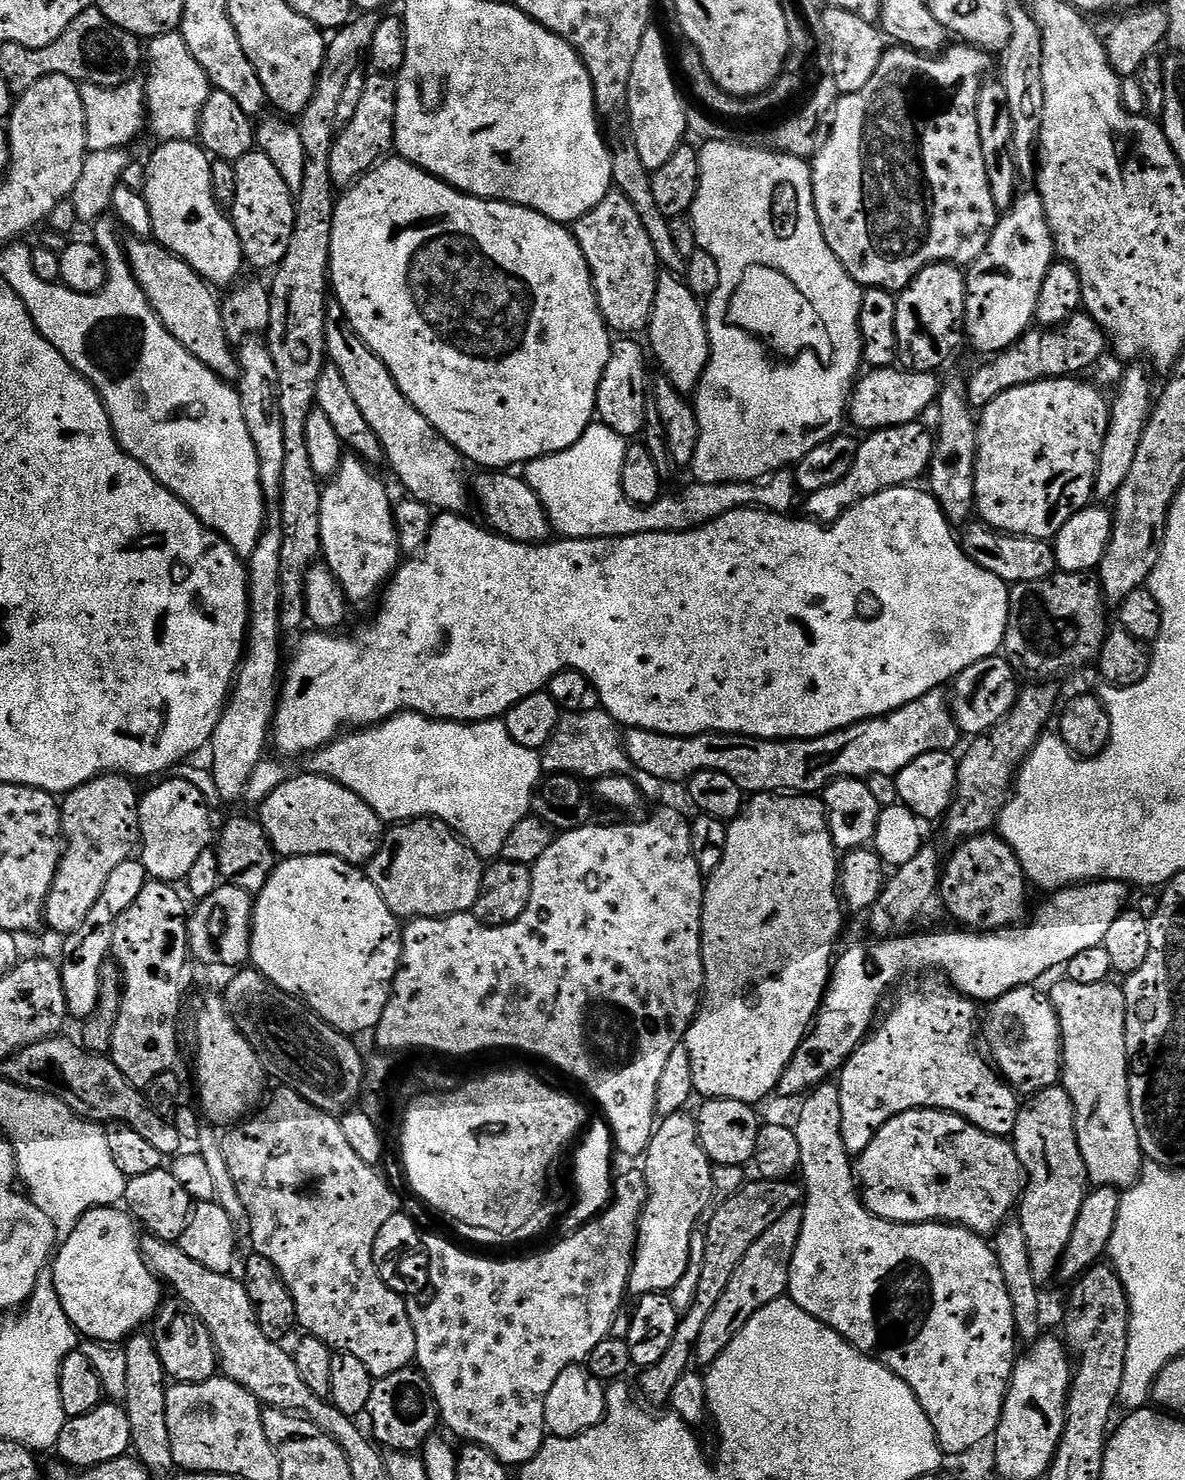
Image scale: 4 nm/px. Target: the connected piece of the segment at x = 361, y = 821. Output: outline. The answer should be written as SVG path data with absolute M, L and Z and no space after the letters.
M289 775L259 805L258 819L277 857L336 856L347 864L367 865L380 849L385 821L354 790L325 776Z

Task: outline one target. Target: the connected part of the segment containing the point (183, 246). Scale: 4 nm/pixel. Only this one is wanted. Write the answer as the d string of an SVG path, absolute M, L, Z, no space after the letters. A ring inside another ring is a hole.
M166 140L159 147L160 149L146 160L148 177L143 190L150 218L154 221L152 236L155 243L185 260L209 284L235 285L241 275L240 267L245 267L246 261L242 246L238 242L238 234L232 225L231 215L216 201L212 189L212 160L199 143L191 140Z

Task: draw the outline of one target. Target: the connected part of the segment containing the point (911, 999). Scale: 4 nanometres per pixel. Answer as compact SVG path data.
M947 975L917 976L920 976L917 980L907 981L909 984L896 996L896 1005L888 1013L883 1013L884 1021L882 1016L838 1073L842 1102L842 1142L848 1155L853 1158L860 1156L862 1150L870 1146L874 1134L878 1134L878 1130L886 1126L890 1118L915 1108L940 1108L943 1112L953 1112L966 1118L969 1124L995 1136L1008 1138L1016 1131L1022 1100L989 1063L982 1048L980 1053L976 1045L976 1036L978 1040L982 1032L982 1012L976 1009L977 1001L959 992Z

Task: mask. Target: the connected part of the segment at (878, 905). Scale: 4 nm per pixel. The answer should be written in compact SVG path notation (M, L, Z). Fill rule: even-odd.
M923 846L907 864L897 867L887 877L880 896L873 902L867 913L868 924L872 927L871 935L876 938L887 938L907 933L908 928L924 912L924 907L937 895L942 875L942 856L930 846Z

